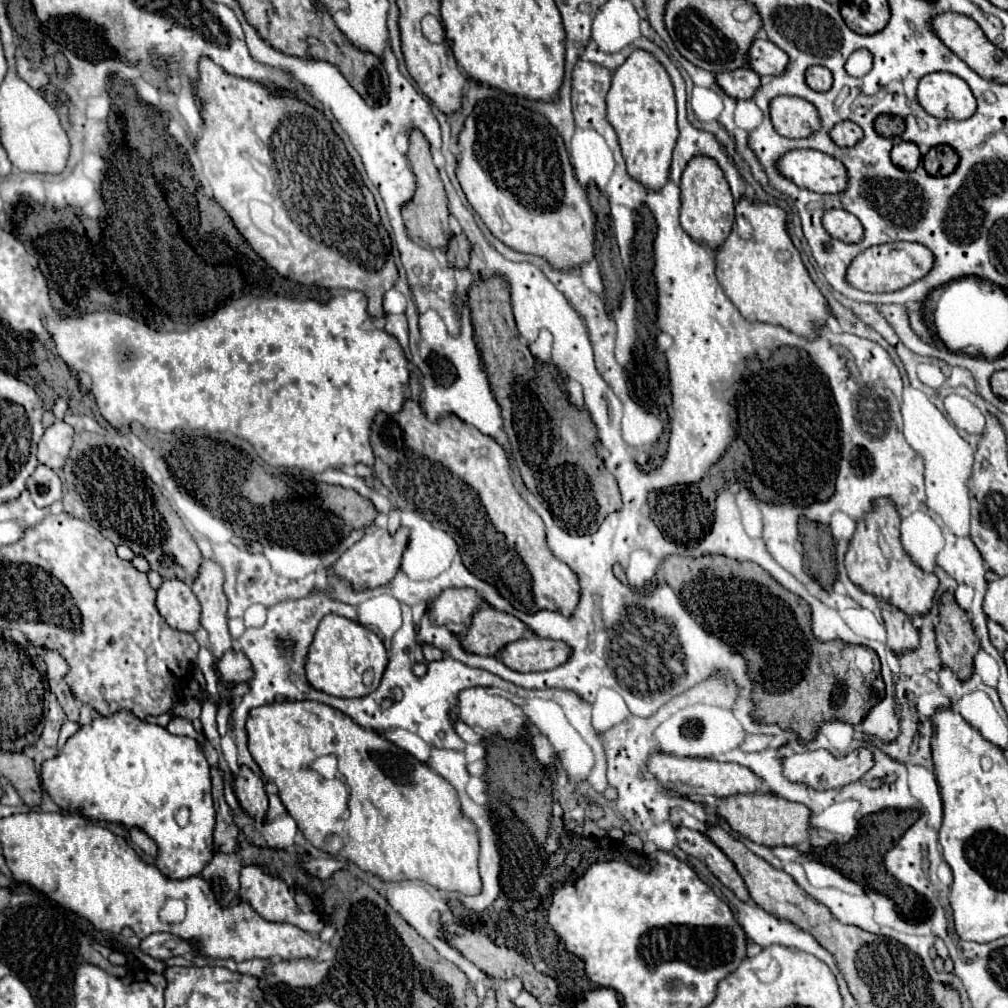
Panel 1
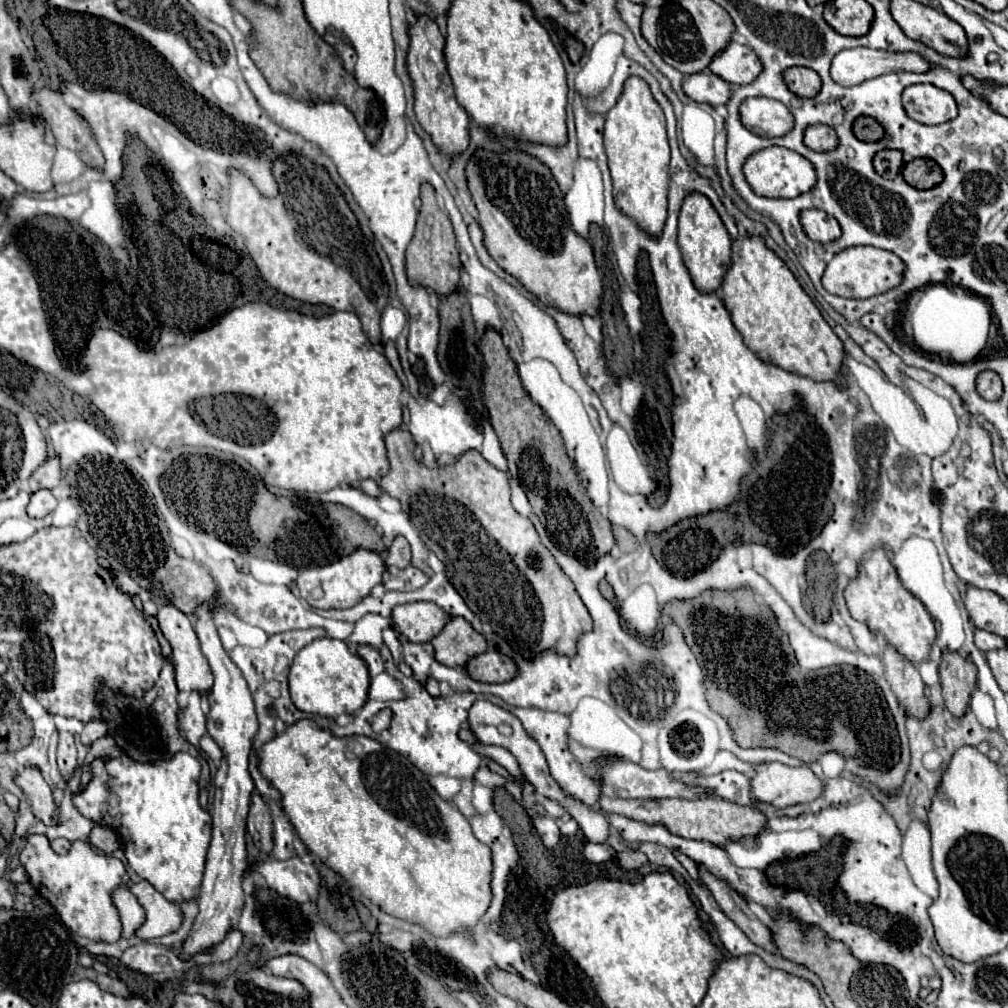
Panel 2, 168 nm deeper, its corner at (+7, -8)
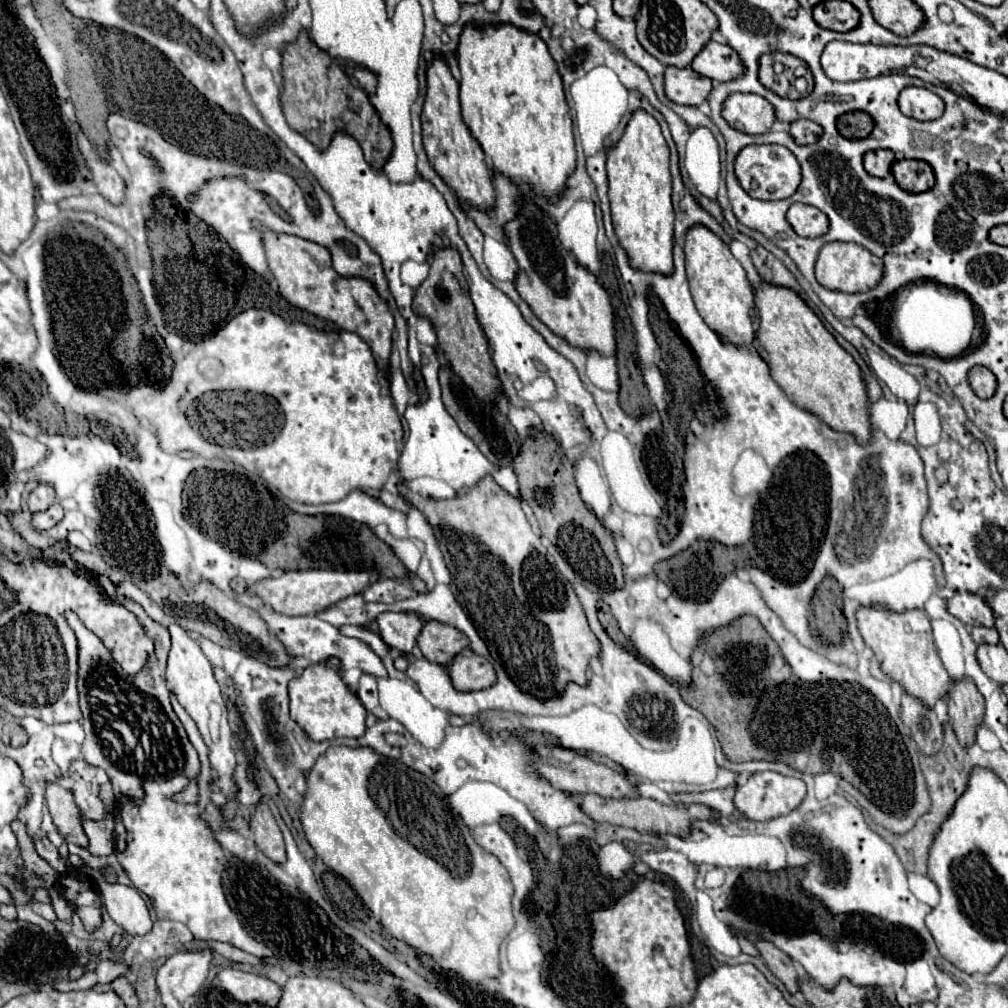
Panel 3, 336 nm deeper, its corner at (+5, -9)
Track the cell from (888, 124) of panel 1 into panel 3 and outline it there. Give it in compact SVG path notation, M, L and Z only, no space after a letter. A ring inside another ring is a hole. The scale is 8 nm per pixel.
M850 111L850 113L844 113L838 117L836 127L838 127L840 135L846 139L864 139L872 133L874 123L872 123L872 117L868 113Z

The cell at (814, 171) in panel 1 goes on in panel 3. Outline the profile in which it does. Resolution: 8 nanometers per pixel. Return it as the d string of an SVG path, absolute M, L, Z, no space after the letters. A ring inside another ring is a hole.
M748 145L744 147L734 163L734 171L736 177L742 185L742 189L752 195L754 199L786 199L790 197L798 185L800 185L800 165L796 161L796 157L782 145ZM752 181L756 183L756 189L752 187Z

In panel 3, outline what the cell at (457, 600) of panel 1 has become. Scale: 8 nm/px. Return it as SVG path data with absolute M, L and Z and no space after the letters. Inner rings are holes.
M380 613L376 617L382 641L398 653L410 653L416 645L416 637L424 625L424 619L416 613Z

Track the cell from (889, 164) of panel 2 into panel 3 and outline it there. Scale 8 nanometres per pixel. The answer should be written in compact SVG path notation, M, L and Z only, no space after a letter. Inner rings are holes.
M876 149L864 153L864 169L874 177L888 177L894 163L894 153L888 149Z

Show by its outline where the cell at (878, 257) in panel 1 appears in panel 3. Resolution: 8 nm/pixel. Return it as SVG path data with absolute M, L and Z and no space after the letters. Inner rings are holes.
M834 241L834 243L826 243L818 253L816 281L834 291L860 293L860 291L868 291L878 285L882 277L882 269L884 269L884 263L876 255L872 255L868 249L864 249L862 245Z

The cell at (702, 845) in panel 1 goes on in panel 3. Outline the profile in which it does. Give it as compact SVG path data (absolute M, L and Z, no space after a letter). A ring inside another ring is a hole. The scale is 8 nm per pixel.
M758 941L756 947L758 947L764 963L768 965L768 969L770 969L770 971L784 983L784 987L794 995L794 993L800 989L800 985L798 985L798 973L796 973L796 967L794 967L792 959L790 959L786 953L782 953L780 949L776 949L772 943Z

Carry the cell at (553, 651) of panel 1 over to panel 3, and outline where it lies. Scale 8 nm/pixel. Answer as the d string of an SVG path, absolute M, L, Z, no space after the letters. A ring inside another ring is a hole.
M458 653L452 659L452 665L448 665L448 675L458 691L480 691L496 683L496 673L492 665L476 653Z

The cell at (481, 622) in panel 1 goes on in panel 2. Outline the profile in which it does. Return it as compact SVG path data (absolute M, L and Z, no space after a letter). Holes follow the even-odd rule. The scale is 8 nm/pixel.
M452 618L442 632L432 638L432 646L436 650L436 660L446 666L464 668L470 658L486 652L486 638L472 628L472 624L464 618Z

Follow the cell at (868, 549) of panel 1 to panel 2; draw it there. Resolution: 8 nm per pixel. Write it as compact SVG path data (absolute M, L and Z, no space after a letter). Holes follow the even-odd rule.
M878 546L870 552L866 560L862 560L858 576L852 578L844 590L844 598L852 618L866 622L874 632L882 634L910 662L920 664L928 660L930 648L936 638L934 618L930 616L926 606L902 586L886 548Z

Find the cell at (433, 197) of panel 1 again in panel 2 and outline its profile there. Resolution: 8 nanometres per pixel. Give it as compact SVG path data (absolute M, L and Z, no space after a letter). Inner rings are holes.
M422 184L420 188L420 214L416 222L416 234L410 240L406 248L406 272L408 280L412 284L424 284L428 288L434 288L438 296L450 294L454 288L460 284L460 272L458 272L458 250L456 250L456 240L454 240L454 230L448 214L440 204L436 202L434 188L430 184Z

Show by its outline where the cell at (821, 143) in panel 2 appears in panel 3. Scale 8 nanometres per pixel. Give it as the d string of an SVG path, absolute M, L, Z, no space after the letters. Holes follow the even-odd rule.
M798 119L798 121L792 121L790 135L798 145L810 145L818 141L818 137L822 135L822 127L810 119Z

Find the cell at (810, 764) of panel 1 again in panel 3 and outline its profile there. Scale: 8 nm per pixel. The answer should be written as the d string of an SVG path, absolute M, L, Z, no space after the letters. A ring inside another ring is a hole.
M764 771L764 773L754 773L746 781L746 785L736 789L734 805L750 821L768 821L768 819L788 815L790 811L794 811L802 803L804 795L806 795L804 781L794 779L794 777L784 777L784 775L772 773L772 771Z

